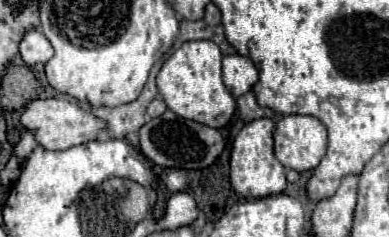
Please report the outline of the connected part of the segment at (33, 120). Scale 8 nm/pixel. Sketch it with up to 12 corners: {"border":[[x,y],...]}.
{"border":[[34,100],[20,122],[46,150],[96,140],[106,122],[78,102]]}

